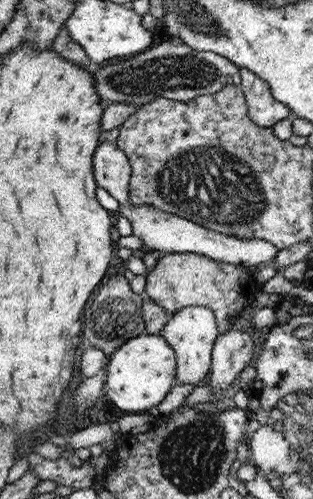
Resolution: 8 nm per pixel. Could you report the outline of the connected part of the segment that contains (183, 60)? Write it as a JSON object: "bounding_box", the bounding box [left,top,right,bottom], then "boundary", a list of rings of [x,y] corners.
{"bounding_box":[92,41,241,105],"boundary":[[[163,41],[143,53],[122,59],[117,64],[92,67],[96,89],[106,104],[144,105],[160,98],[192,101],[193,98],[219,93],[229,85],[241,82],[240,67],[232,60],[211,51],[201,52],[181,42]]]}

